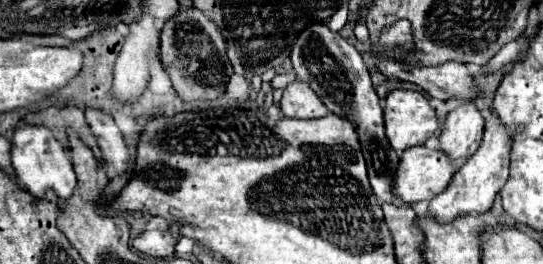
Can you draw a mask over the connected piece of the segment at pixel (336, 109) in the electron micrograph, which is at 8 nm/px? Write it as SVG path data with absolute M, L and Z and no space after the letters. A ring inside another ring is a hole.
M311 22L295 38L295 44L291 46L291 62L293 62L293 70L295 70L297 78L305 80L317 92L317 96L323 100L323 104L329 108L329 112L343 116L357 126L361 150L363 150L363 156L367 162L369 182L371 182L375 196L387 204L389 202L401 204L401 200L393 192L395 172L399 166L399 154L391 148L391 144L385 136L383 108L371 86L371 78L363 64L361 54L351 44L347 44L347 40L339 32L333 32L327 24Z

